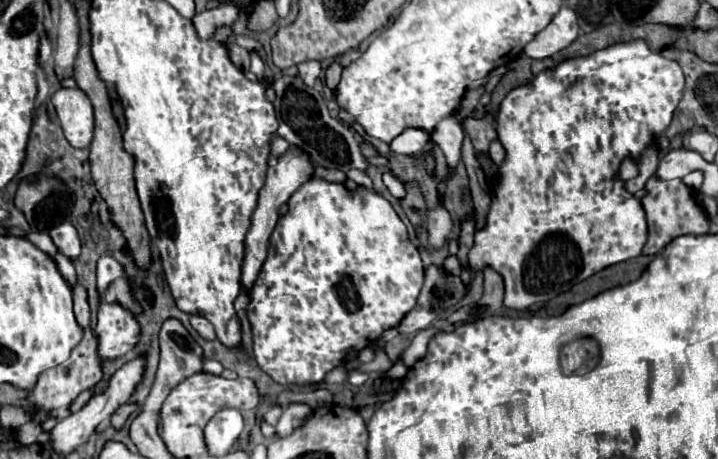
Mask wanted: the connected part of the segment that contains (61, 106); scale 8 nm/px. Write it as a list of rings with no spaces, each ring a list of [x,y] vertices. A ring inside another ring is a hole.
[[[62,87],[52,95],[52,105],[70,145],[78,149],[88,147],[94,135],[94,115],[88,95],[84,95],[84,91],[80,91],[78,87]]]

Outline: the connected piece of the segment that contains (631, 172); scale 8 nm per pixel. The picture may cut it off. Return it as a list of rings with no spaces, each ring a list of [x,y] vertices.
[[[624,159],[624,161],[620,163],[618,173],[616,173],[616,177],[618,177],[618,179],[622,179],[622,181],[634,179],[636,175],[638,175],[638,169],[636,169],[636,163],[634,163],[632,159]]]

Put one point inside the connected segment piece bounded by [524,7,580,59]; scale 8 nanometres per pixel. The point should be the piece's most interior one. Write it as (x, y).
(563, 30)

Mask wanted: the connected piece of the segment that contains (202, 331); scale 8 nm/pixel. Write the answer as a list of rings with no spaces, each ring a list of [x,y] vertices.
[[[192,315],[192,317],[190,317],[190,323],[192,323],[192,327],[198,331],[198,335],[200,335],[202,339],[206,339],[206,341],[216,339],[214,325],[212,325],[208,319],[204,319],[204,317],[200,317],[200,315]]]

